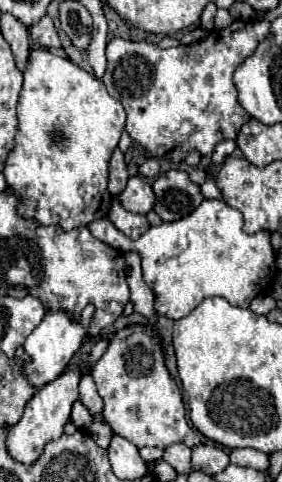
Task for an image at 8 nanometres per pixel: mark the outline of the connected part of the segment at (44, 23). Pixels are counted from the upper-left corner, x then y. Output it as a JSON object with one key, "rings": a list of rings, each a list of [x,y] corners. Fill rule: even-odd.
{"rings":[[[43,17],[37,25],[33,25],[29,29],[31,33],[31,39],[39,45],[39,47],[45,47],[45,49],[51,49],[51,47],[61,47],[61,41],[57,37],[57,31],[53,27],[53,21],[51,17]]]}

